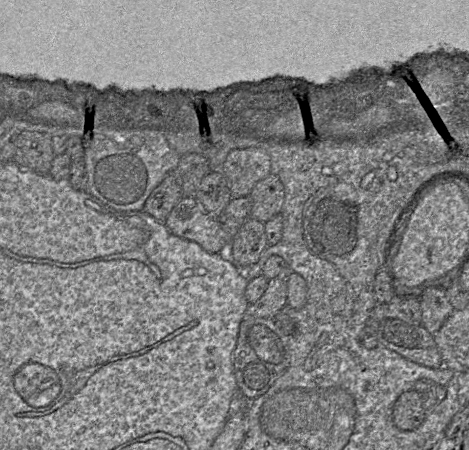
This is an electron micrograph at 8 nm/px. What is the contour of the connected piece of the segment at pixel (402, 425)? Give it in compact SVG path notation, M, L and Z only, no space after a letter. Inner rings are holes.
M415 390L402 393L393 407L393 422L403 431L419 427L426 415L427 410L423 406L421 393Z

